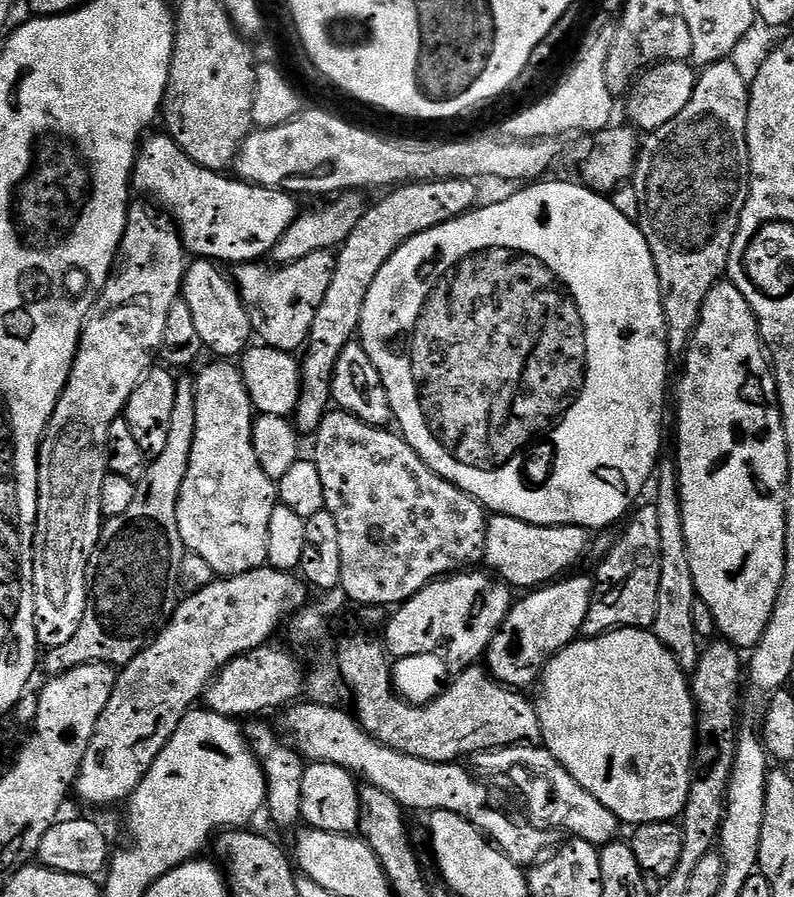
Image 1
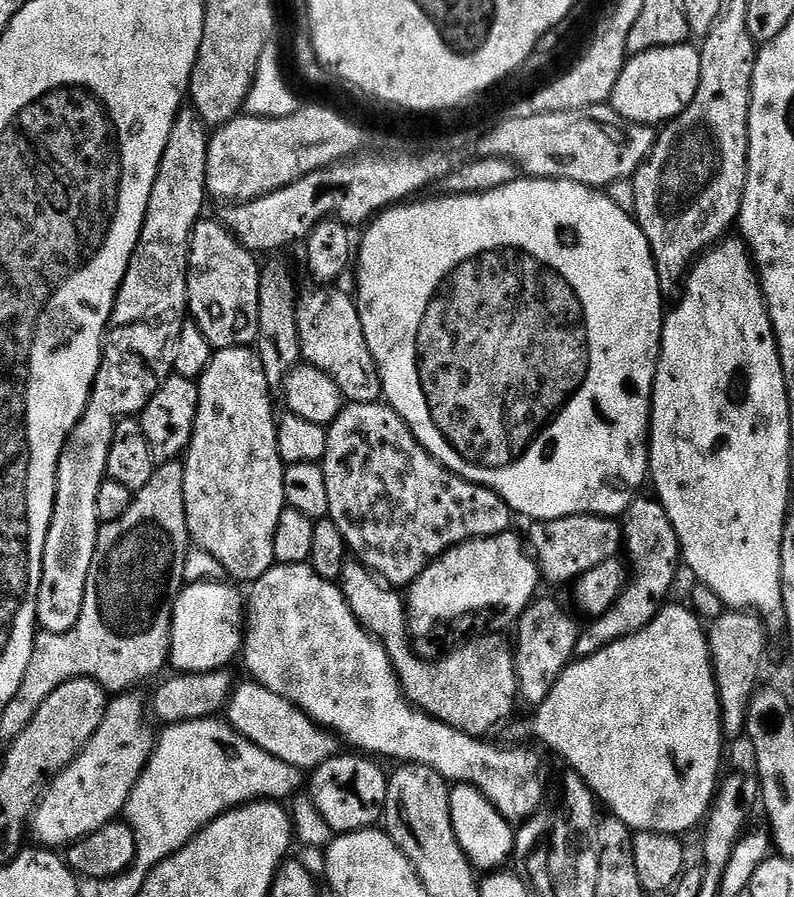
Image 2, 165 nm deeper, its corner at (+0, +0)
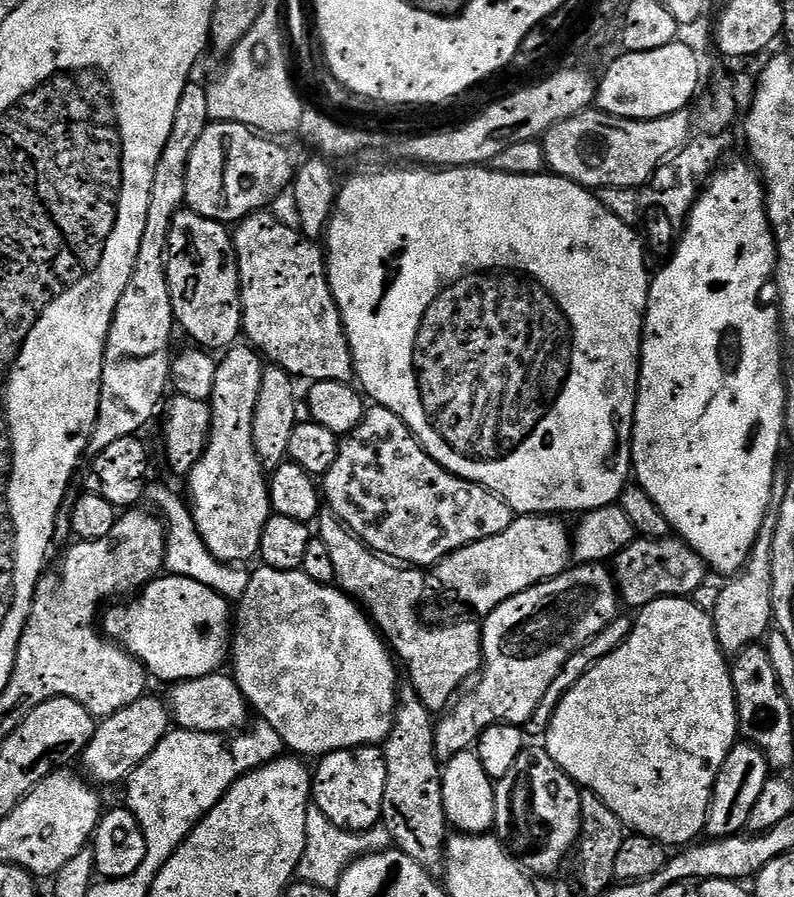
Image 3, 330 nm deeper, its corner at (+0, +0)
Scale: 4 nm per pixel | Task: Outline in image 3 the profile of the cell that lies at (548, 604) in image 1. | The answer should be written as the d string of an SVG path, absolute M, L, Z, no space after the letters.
M637 538L614 558L617 593L625 605L639 610L658 598L691 598L698 586L706 583L706 565L686 541L679 538Z

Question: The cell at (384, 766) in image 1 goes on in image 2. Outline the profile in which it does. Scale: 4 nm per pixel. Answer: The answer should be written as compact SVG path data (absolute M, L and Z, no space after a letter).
M255 682L237 683L226 705L226 723L233 732L258 746L266 754L301 770L315 770L337 755L337 737L313 723L284 697Z

